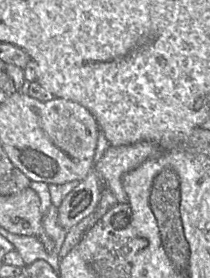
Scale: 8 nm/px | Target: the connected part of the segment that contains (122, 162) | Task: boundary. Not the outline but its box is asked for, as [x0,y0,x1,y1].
[95,141,174,203]

